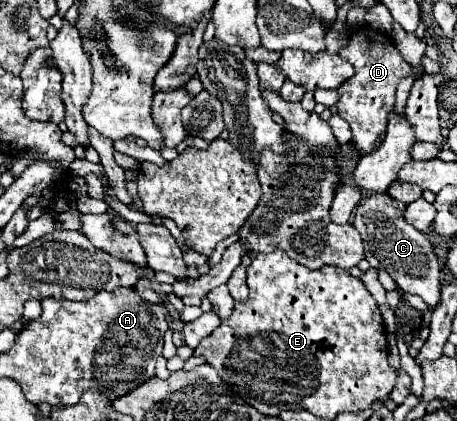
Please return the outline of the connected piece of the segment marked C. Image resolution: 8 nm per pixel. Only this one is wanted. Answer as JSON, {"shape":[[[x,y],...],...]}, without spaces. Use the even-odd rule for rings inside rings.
{"shape":[[[387,193],[371,195],[355,209],[353,225],[363,237],[365,257],[371,267],[385,269],[405,293],[419,295],[429,307],[435,307],[439,303],[441,285],[437,255],[433,253],[433,245],[429,243],[429,239],[403,219],[403,211],[405,205],[401,207],[401,203]]]}

